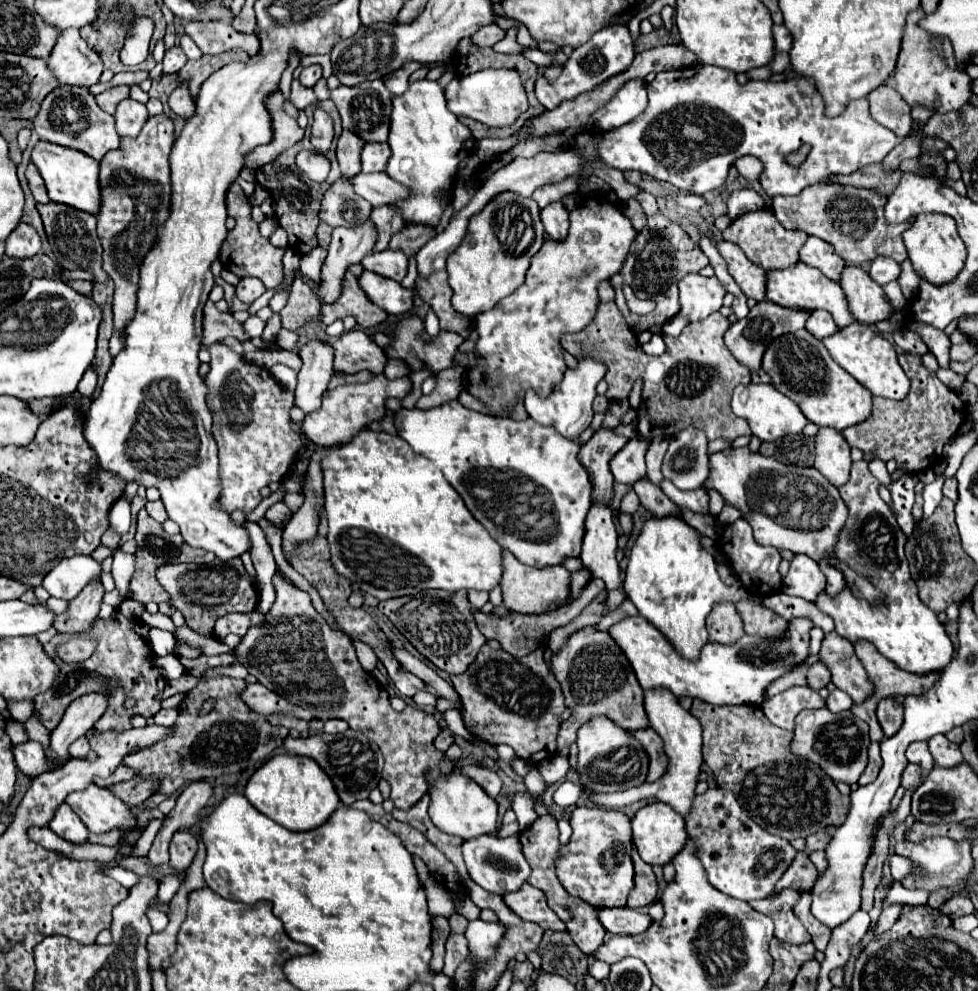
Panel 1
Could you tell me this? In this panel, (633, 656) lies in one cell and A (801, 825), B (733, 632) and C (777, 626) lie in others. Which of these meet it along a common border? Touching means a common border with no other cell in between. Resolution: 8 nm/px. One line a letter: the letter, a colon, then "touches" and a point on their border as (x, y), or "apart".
A: touches (725, 704)
B: touches (726, 645)
C: touches (771, 637)

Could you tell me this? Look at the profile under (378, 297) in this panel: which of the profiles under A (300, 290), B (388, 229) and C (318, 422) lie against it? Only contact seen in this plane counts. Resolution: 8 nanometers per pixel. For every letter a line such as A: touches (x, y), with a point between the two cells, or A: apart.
A: apart
B: apart
C: apart

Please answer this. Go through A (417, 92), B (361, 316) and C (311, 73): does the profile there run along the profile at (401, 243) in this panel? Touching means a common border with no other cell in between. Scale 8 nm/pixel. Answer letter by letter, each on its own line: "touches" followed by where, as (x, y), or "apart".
A: touches (420, 224)
B: apart
C: apart

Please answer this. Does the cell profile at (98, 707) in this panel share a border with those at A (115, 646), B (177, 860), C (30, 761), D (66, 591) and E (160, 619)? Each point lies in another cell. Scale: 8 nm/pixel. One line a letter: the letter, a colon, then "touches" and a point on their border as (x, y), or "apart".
A: touches (79, 697)
B: apart
C: touches (48, 763)
D: apart
E: apart

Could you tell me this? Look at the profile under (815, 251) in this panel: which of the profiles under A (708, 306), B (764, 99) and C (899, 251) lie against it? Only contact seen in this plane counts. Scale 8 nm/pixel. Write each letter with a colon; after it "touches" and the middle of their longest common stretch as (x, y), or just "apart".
A: apart
B: apart
C: touches (831, 245)

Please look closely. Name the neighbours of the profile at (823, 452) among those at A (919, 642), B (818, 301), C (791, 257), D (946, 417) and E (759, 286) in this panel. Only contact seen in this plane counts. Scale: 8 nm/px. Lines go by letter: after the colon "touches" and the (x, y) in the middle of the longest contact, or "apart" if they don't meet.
A: touches (848, 477)
B: apart
C: apart
D: touches (845, 439)
E: apart

